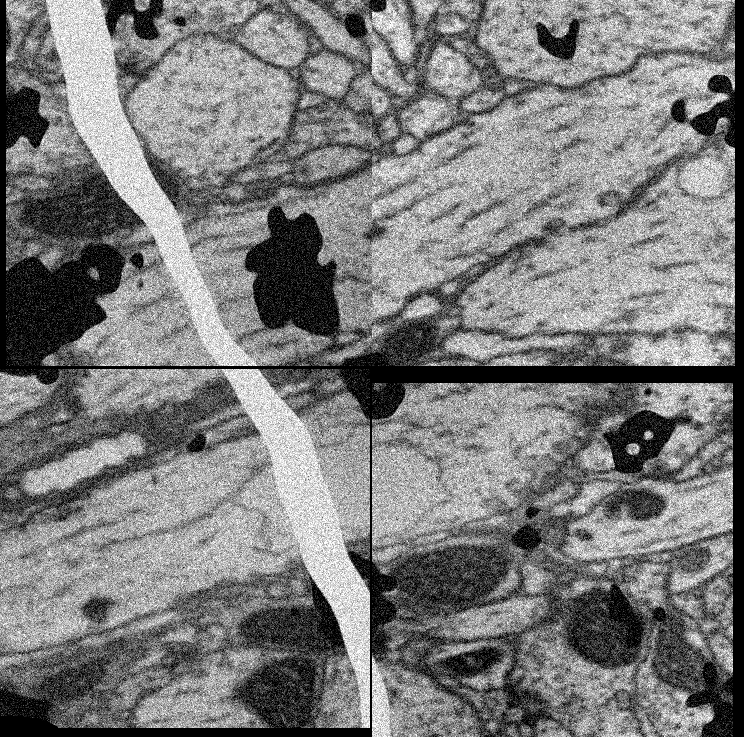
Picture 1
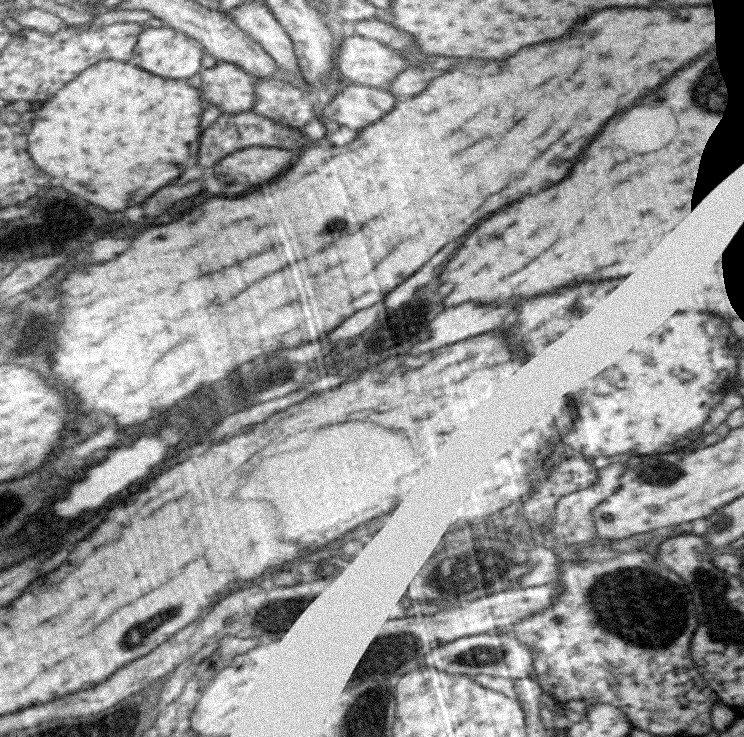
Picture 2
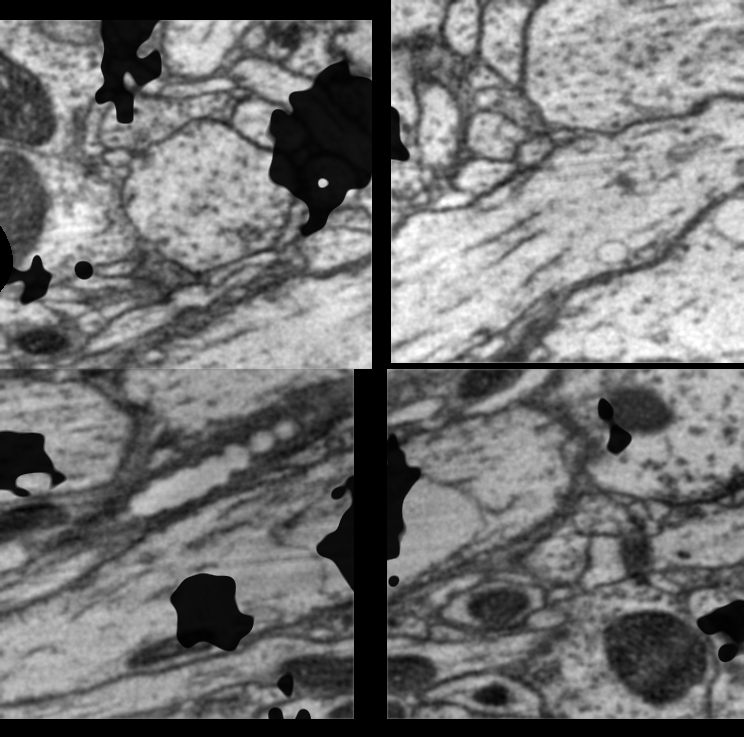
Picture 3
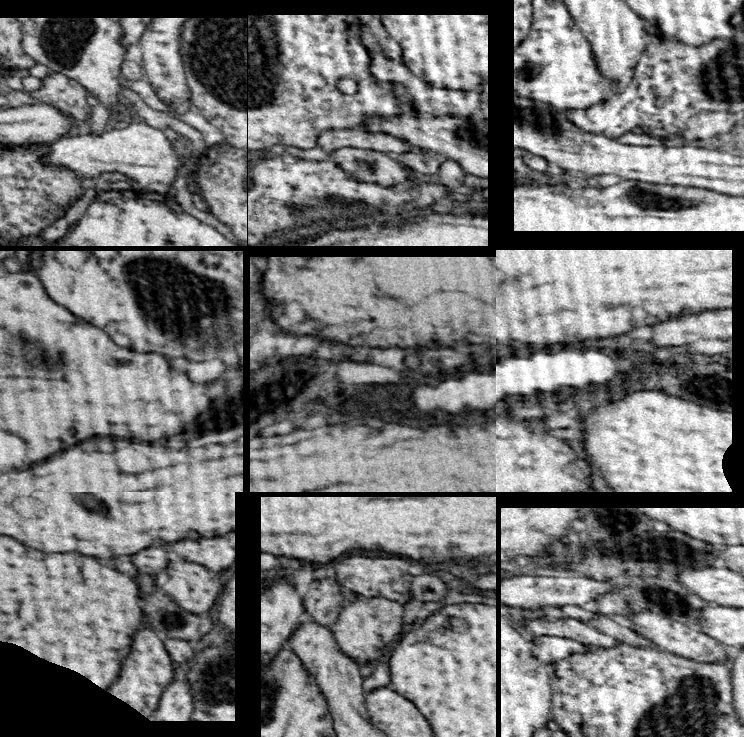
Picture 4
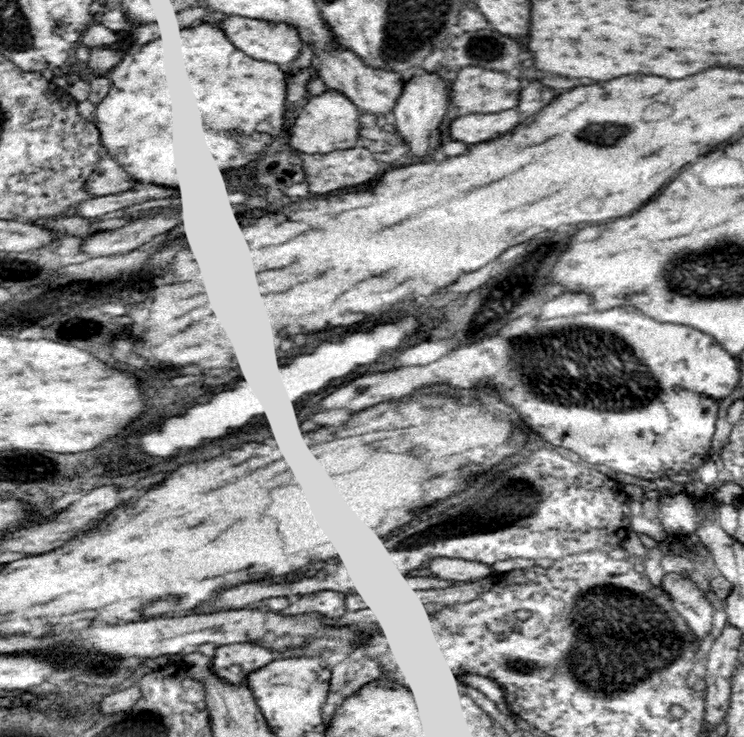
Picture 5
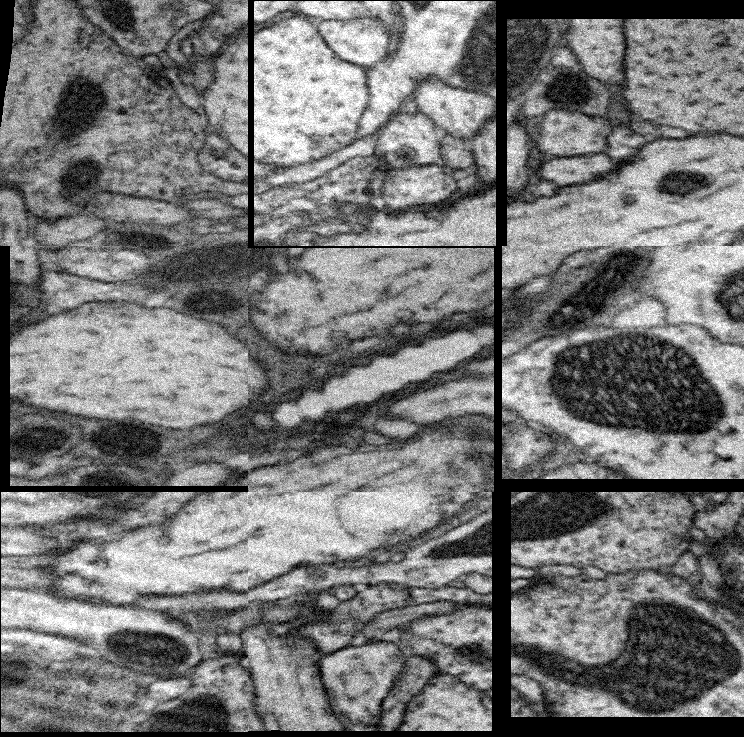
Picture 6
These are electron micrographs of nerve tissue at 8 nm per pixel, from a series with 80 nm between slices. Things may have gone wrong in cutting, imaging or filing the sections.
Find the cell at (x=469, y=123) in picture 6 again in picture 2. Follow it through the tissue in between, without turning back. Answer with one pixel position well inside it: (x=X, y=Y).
(x=226, y=42)

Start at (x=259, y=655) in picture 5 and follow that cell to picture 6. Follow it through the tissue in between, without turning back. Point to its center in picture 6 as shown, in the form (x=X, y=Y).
(x=348, y=619)

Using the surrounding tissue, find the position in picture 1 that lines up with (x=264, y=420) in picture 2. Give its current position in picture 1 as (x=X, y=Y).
(x=304, y=408)

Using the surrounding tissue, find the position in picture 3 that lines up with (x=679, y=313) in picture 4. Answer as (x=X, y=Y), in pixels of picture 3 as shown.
(x=110, y=574)

